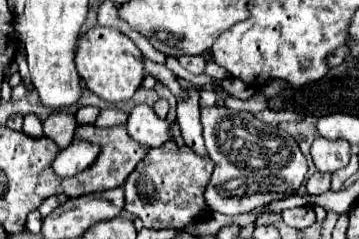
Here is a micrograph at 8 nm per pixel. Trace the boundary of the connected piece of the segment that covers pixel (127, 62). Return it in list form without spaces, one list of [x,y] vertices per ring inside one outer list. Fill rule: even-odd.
[[[92,27],[86,35],[82,35],[78,39],[74,63],[86,87],[94,95],[110,103],[128,101],[134,95],[134,91],[140,87],[142,79],[146,77],[146,71],[142,67],[140,49],[118,29],[110,29],[110,27]]]

